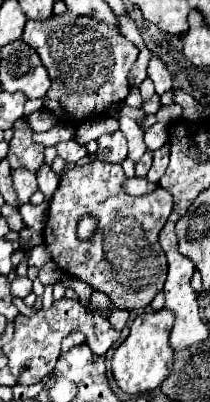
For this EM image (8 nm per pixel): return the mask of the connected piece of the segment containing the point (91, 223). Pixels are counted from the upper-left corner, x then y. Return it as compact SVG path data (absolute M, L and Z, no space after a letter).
M92 215L80 217L80 221L78 221L78 237L80 237L82 241L88 241L88 239L94 235L96 229L98 229L98 221L96 221Z

